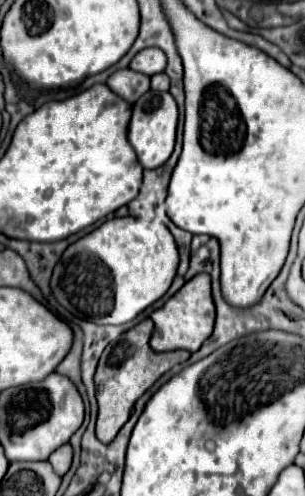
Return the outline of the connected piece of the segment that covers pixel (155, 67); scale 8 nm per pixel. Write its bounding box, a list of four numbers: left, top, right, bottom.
[129,49,167,77]

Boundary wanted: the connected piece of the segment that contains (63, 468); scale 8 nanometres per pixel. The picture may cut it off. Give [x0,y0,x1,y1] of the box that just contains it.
[47,445,73,477]

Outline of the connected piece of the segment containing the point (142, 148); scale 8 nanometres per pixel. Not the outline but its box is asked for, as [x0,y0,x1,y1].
[127,91,177,169]

